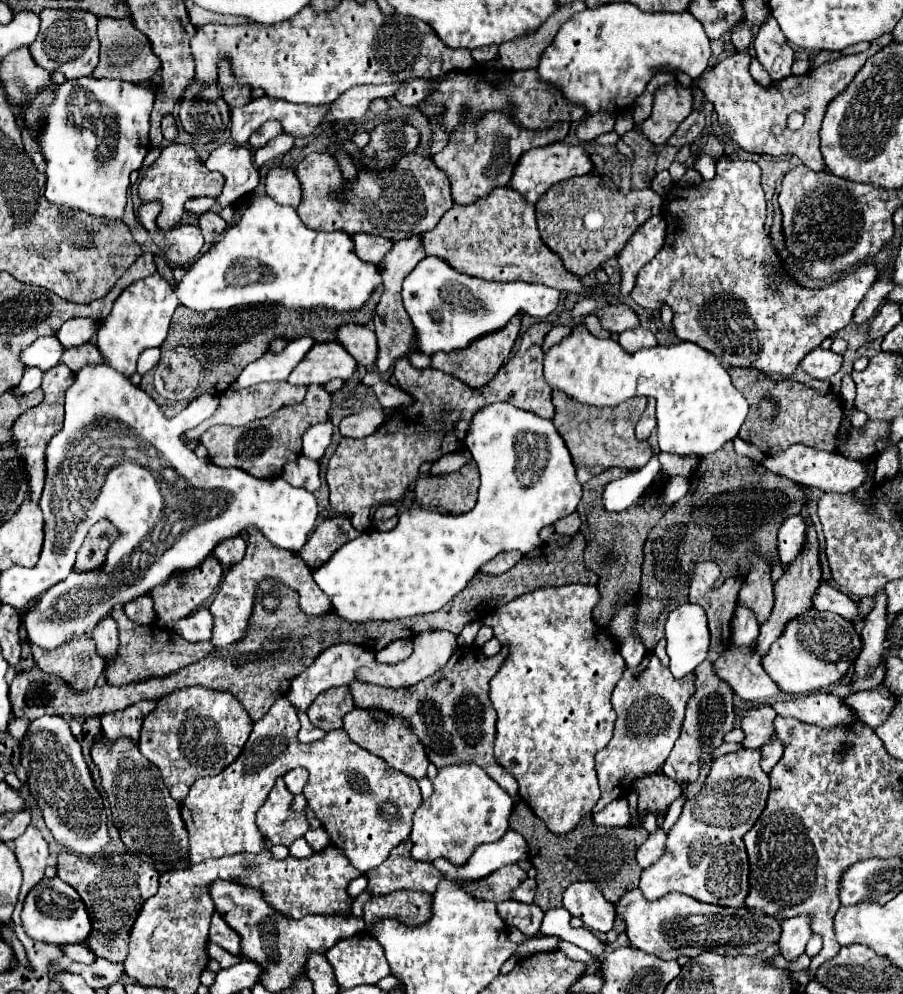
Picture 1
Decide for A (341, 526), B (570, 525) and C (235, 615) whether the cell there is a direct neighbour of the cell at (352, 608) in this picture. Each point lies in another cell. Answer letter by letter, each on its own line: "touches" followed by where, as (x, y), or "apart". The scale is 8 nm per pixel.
A: touches (336, 551)
B: touches (564, 516)
C: touches (322, 590)

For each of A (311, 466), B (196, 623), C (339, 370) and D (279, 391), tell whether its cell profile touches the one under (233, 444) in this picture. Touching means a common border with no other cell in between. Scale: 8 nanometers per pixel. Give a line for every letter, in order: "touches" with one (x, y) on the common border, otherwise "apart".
A: touches (288, 461)
B: apart
C: touches (315, 383)
D: touches (256, 419)

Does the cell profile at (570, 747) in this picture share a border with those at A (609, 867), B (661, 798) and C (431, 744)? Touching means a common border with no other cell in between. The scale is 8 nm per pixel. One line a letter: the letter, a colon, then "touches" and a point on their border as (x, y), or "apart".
A: touches (545, 822)
B: apart
C: touches (495, 728)

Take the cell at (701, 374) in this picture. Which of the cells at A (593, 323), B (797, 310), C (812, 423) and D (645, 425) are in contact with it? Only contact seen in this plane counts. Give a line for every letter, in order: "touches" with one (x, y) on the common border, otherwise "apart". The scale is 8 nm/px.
A: touches (591, 332)
B: touches (707, 351)
C: touches (743, 397)
D: touches (654, 410)

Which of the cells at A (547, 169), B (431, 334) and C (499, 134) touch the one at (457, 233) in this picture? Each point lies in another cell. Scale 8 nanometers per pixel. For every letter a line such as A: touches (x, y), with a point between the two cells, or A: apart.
A: touches (520, 195)
B: touches (492, 280)
C: touches (481, 197)

